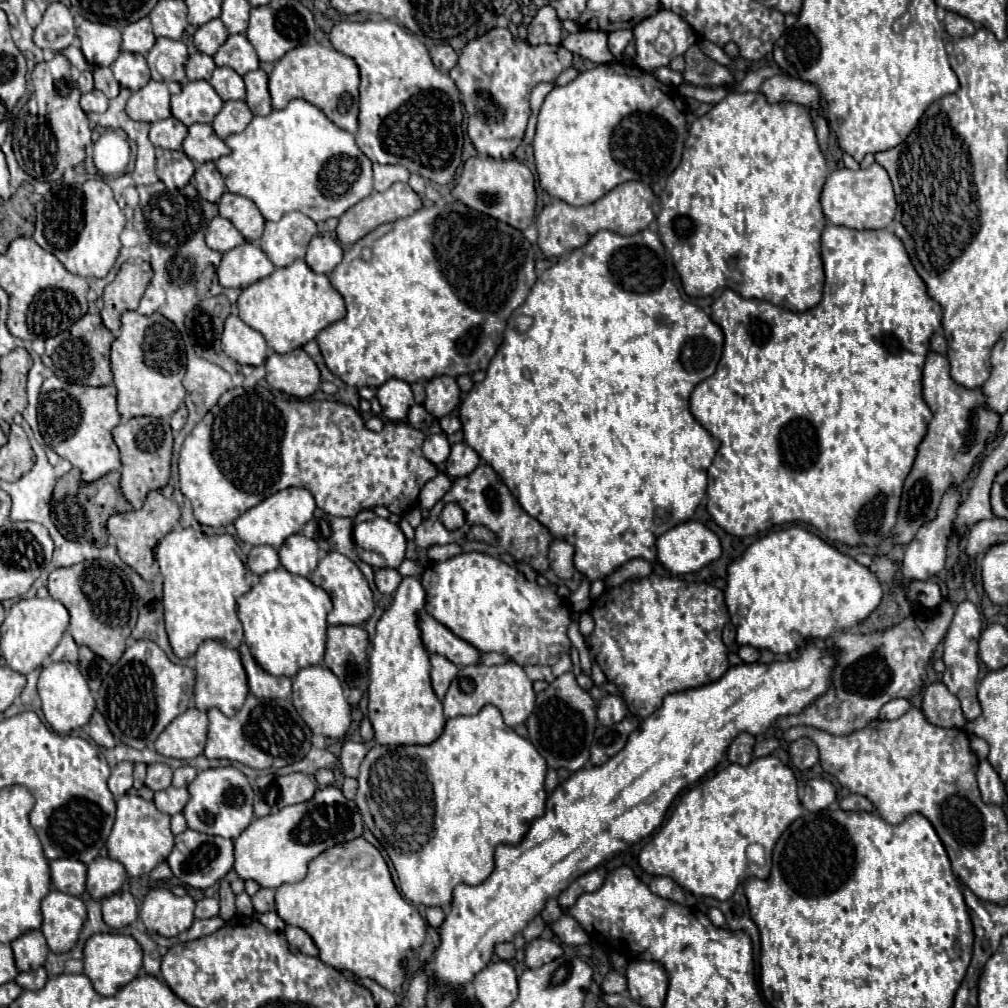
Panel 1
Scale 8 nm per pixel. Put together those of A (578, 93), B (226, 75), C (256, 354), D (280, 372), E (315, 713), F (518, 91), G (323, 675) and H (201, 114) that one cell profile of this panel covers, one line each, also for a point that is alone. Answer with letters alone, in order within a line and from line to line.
A
B
C
D
E G
F
H

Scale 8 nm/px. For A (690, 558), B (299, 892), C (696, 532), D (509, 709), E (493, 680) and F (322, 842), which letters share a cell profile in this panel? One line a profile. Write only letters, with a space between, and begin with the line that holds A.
A C
B
D E
F

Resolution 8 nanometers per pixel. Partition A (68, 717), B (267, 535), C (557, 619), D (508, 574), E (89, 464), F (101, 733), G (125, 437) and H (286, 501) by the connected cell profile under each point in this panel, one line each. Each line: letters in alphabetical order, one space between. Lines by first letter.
A
B H
C D
E
F
G

